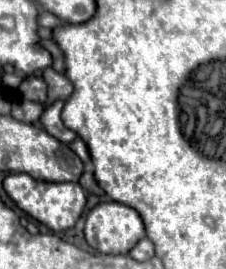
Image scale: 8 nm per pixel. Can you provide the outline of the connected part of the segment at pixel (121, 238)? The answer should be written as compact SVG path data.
M106 201L98 203L86 217L86 241L100 253L130 253L146 235L142 217L136 209Z

